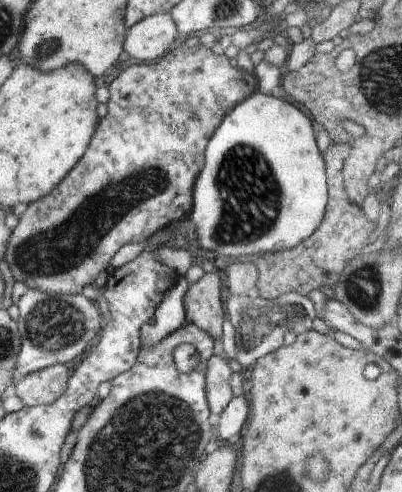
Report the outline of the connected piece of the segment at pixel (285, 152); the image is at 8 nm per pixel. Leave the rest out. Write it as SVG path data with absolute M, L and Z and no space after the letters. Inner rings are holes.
M261 90L253 93L222 119L205 151L205 164L195 177L193 206L188 217L195 225L192 236L202 249L236 260L252 257L254 253L276 253L302 243L322 223L329 198L326 164L316 146L310 119L286 100Z

